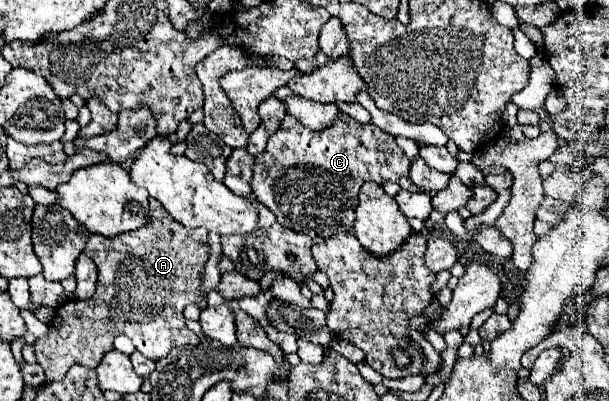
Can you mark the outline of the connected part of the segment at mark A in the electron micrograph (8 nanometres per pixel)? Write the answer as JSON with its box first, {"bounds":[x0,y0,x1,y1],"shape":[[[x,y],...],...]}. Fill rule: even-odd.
{"bounds":[36,199,210,381],"shape":[[[150,199],[150,221],[148,221],[148,223],[144,223],[144,225],[142,225],[140,229],[136,229],[136,231],[120,233],[120,235],[110,237],[110,239],[100,237],[100,235],[90,235],[90,239],[88,239],[88,243],[86,243],[86,247],[84,247],[84,253],[96,263],[96,269],[98,269],[96,293],[94,293],[92,299],[88,299],[88,301],[84,301],[84,303],[72,303],[72,301],[62,303],[62,305],[56,309],[56,315],[54,315],[54,319],[52,319],[50,325],[48,325],[48,335],[36,339],[36,359],[38,359],[38,363],[40,363],[40,365],[44,367],[44,371],[46,371],[46,381],[60,381],[60,379],[64,377],[64,373],[66,373],[72,365],[76,365],[76,363],[86,365],[86,367],[98,367],[100,361],[102,361],[102,355],[104,355],[106,351],[112,351],[112,349],[114,349],[114,339],[116,339],[116,335],[120,335],[120,333],[128,335],[128,337],[134,341],[134,347],[136,347],[144,357],[154,359],[154,361],[166,357],[166,353],[168,353],[172,347],[178,347],[178,345],[196,345],[196,343],[198,343],[198,337],[186,327],[186,319],[184,319],[184,313],[182,313],[182,311],[184,311],[184,307],[186,307],[188,303],[198,303],[200,299],[206,297],[206,293],[202,291],[202,273],[204,273],[204,267],[206,267],[206,261],[208,261],[208,253],[210,253],[210,249],[208,249],[208,231],[206,231],[206,229],[188,229],[188,227],[180,225],[176,219],[172,219],[172,217],[164,211],[164,207],[162,207],[160,203],[156,203],[154,199]]]}

